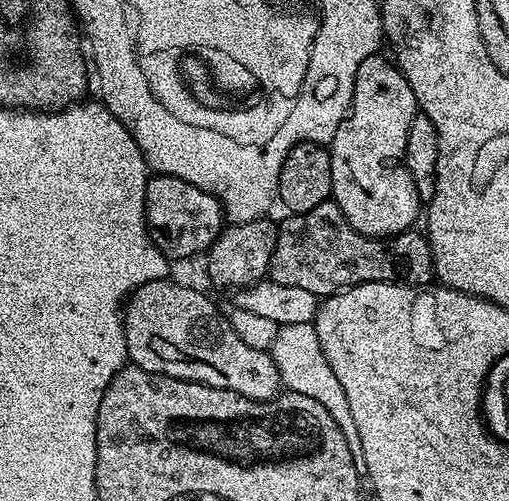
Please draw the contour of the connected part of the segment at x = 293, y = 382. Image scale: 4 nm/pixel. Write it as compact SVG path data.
M312 322L307 324L287 324L278 329L271 351L275 364L279 368L281 381L294 394L311 396L311 400L319 400L323 408L339 424L339 432L350 440L356 439L355 419L351 417L351 404L347 404L347 392L343 392L343 384L331 370L327 356L323 356L323 348L319 346L319 336Z

